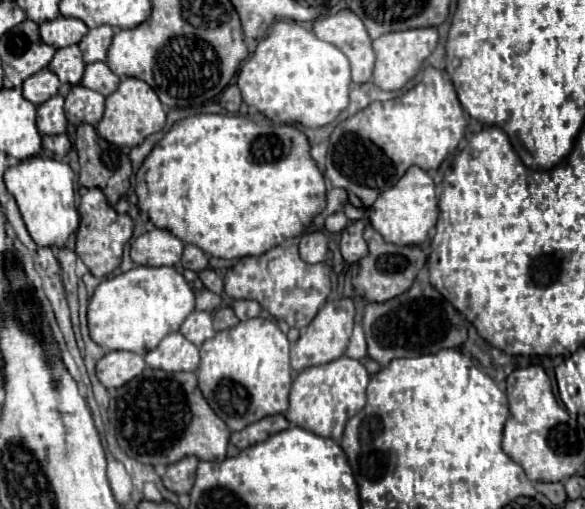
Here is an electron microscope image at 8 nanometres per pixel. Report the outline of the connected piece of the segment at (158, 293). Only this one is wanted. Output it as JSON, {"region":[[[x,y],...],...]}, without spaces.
{"region":[[[134,267],[94,289],[88,303],[88,329],[100,347],[146,355],[168,333],[178,331],[192,311],[194,293],[174,267]]]}

